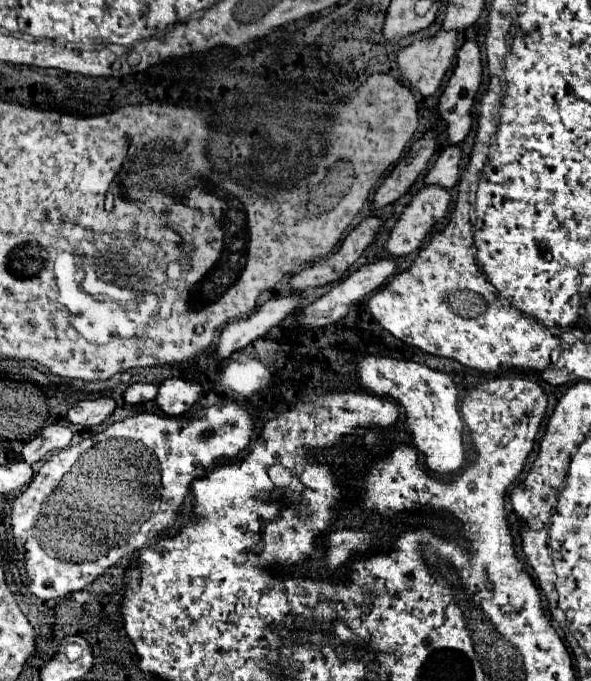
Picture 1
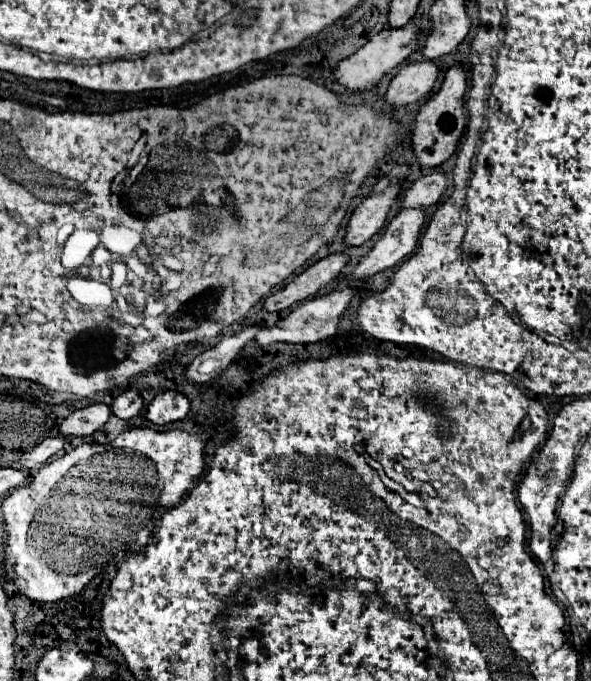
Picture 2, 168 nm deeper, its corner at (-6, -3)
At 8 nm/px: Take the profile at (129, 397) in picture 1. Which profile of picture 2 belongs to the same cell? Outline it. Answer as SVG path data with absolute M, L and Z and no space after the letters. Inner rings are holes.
M127 390L115 398L111 412L123 420L129 420L129 418L137 416L141 408L143 408L143 398L135 390Z

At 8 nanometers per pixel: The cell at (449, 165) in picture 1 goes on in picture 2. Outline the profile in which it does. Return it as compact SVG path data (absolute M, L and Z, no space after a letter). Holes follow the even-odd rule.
M435 168L421 176L413 186L405 192L403 206L419 208L419 206L433 206L441 200L443 192L447 190L447 174L441 168Z

